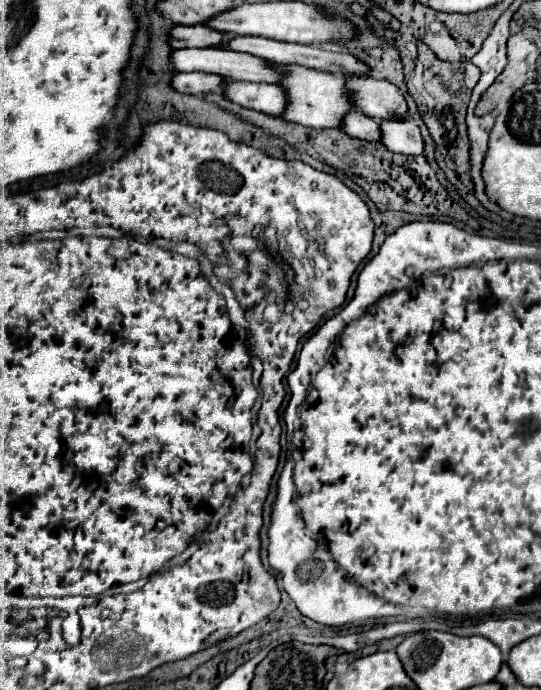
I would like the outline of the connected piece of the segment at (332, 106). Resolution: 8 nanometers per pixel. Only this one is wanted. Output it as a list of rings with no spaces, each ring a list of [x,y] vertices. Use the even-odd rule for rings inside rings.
[[[276,64],[276,68],[286,72],[282,86],[286,88],[286,92],[290,96],[290,106],[282,116],[284,120],[298,122],[298,124],[304,124],[310,128],[342,130],[342,118],[346,112],[352,110],[352,100],[348,100],[348,96],[344,96],[344,76],[310,70],[310,68],[298,66],[298,64],[290,64],[290,66]]]

